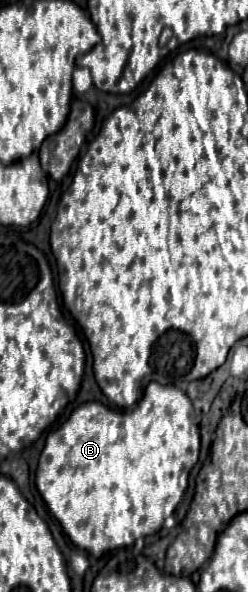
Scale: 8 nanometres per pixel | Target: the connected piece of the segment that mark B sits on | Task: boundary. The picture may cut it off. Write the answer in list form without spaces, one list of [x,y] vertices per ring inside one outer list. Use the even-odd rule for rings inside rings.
[[[151,381],[147,387],[145,387],[145,393],[143,393],[143,399],[137,403],[137,407],[131,412],[109,409],[105,407],[103,403],[97,403],[97,401],[89,401],[89,403],[81,403],[79,407],[75,407],[71,411],[71,415],[53,431],[47,433],[45,437],[45,447],[39,455],[39,465],[37,465],[37,473],[35,473],[35,483],[37,483],[37,489],[41,493],[41,497],[45,499],[45,503],[49,505],[51,513],[55,515],[55,519],[63,525],[65,533],[69,535],[69,539],[89,551],[91,555],[95,557],[101,557],[105,551],[109,551],[111,547],[123,547],[123,545],[133,545],[135,539],[139,537],[145,537],[145,535],[153,535],[161,529],[163,525],[163,519],[175,514],[175,511],[185,493],[185,487],[187,487],[187,477],[189,477],[189,471],[193,469],[193,465],[197,463],[199,459],[199,427],[197,423],[193,421],[193,405],[189,401],[189,397],[177,389],[175,385],[161,385],[157,381]]]

